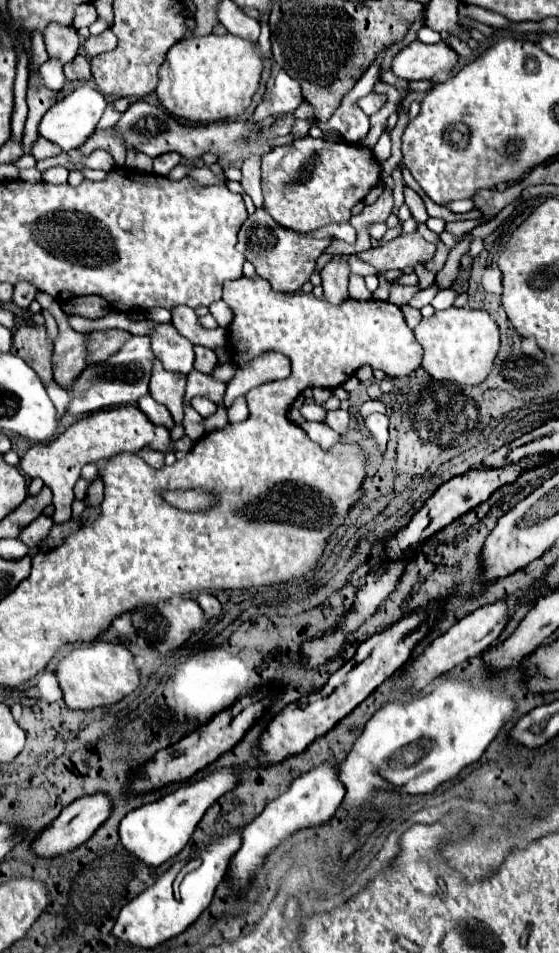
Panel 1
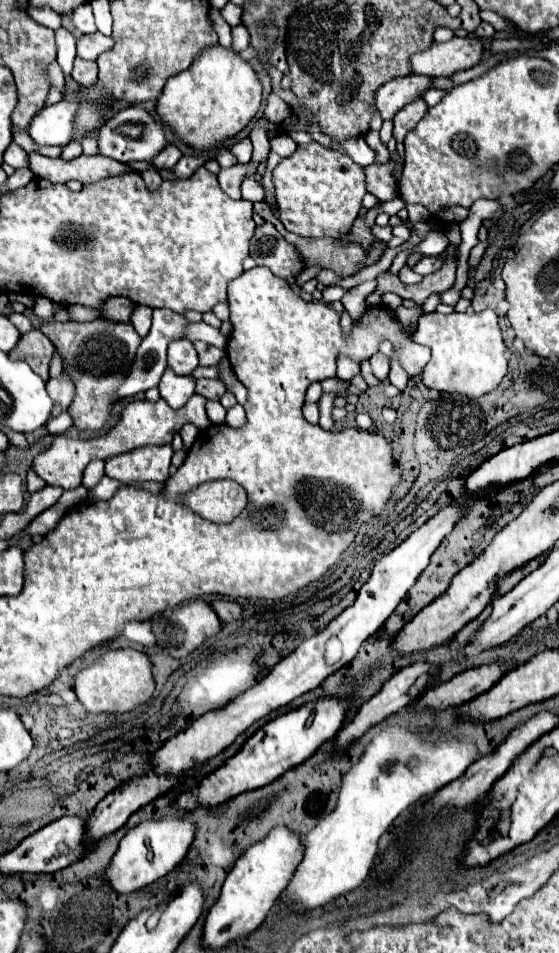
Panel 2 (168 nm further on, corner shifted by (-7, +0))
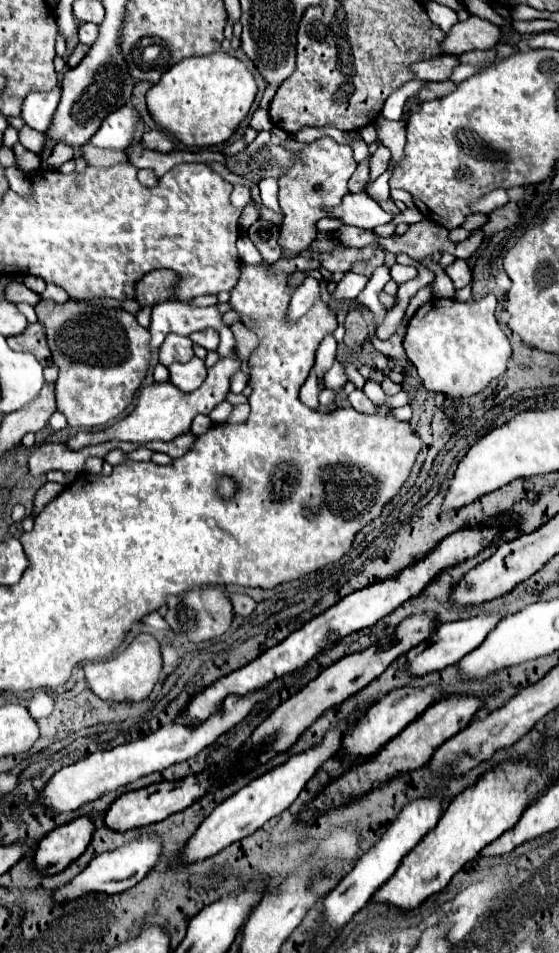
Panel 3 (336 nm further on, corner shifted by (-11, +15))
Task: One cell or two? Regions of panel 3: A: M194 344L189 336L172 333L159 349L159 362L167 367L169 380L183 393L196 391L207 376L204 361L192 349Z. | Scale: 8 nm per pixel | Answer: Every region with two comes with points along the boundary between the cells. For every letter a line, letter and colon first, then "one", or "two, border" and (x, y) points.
A: two, border (195, 356), (186, 362), (172, 362), (167, 367)

